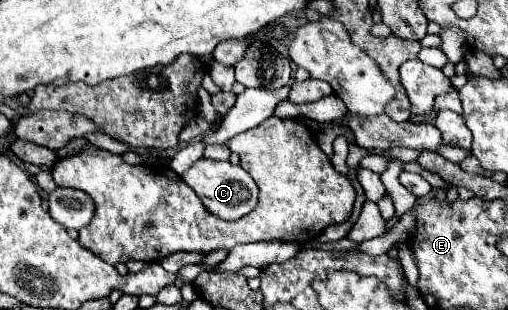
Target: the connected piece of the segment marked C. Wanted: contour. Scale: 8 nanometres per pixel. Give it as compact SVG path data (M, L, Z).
M199 159L195 161L183 175L183 181L197 193L201 203L217 217L225 221L237 221L251 213L257 205L257 185L253 177L241 167L233 165L231 161L215 161L215 159Z

